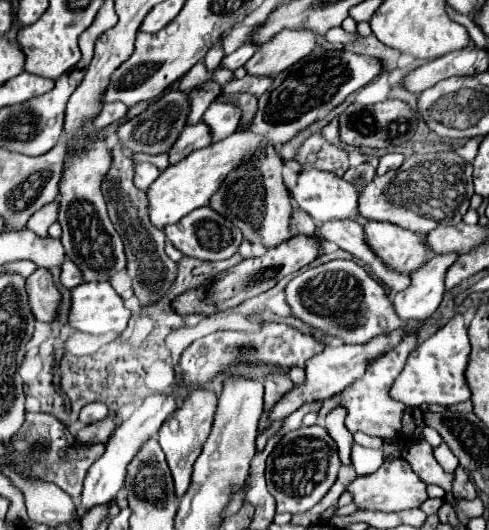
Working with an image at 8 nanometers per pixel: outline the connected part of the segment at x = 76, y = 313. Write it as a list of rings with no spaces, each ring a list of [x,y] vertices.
[[[84,282],[78,288],[72,288],[68,324],[74,330],[90,334],[122,334],[128,320],[130,310],[114,292],[110,282]]]

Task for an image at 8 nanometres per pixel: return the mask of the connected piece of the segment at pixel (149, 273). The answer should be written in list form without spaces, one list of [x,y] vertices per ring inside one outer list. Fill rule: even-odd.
[[[116,146],[112,150],[114,156],[114,164],[110,168],[110,172],[106,174],[106,180],[102,184],[102,194],[106,196],[106,204],[108,204],[108,214],[110,220],[116,228],[116,232],[122,236],[124,248],[126,248],[126,256],[128,256],[128,276],[132,278],[132,288],[134,294],[140,300],[140,306],[152,306],[158,300],[162,300],[174,280],[176,280],[176,262],[172,262],[166,252],[166,236],[160,228],[156,228],[150,218],[148,218],[148,198],[144,192],[140,192],[134,186],[134,164],[132,160],[124,154],[124,150],[120,146]]]

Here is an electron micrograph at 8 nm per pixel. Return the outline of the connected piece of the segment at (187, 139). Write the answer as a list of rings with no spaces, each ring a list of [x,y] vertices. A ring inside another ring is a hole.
[[[202,120],[198,124],[186,126],[184,132],[180,134],[180,138],[176,140],[176,144],[172,146],[172,150],[168,152],[170,154],[170,164],[180,162],[190,152],[194,152],[198,148],[204,148],[208,144],[210,144],[210,128]]]

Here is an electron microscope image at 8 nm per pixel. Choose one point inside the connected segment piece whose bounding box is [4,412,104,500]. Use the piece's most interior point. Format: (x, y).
(34, 455)

